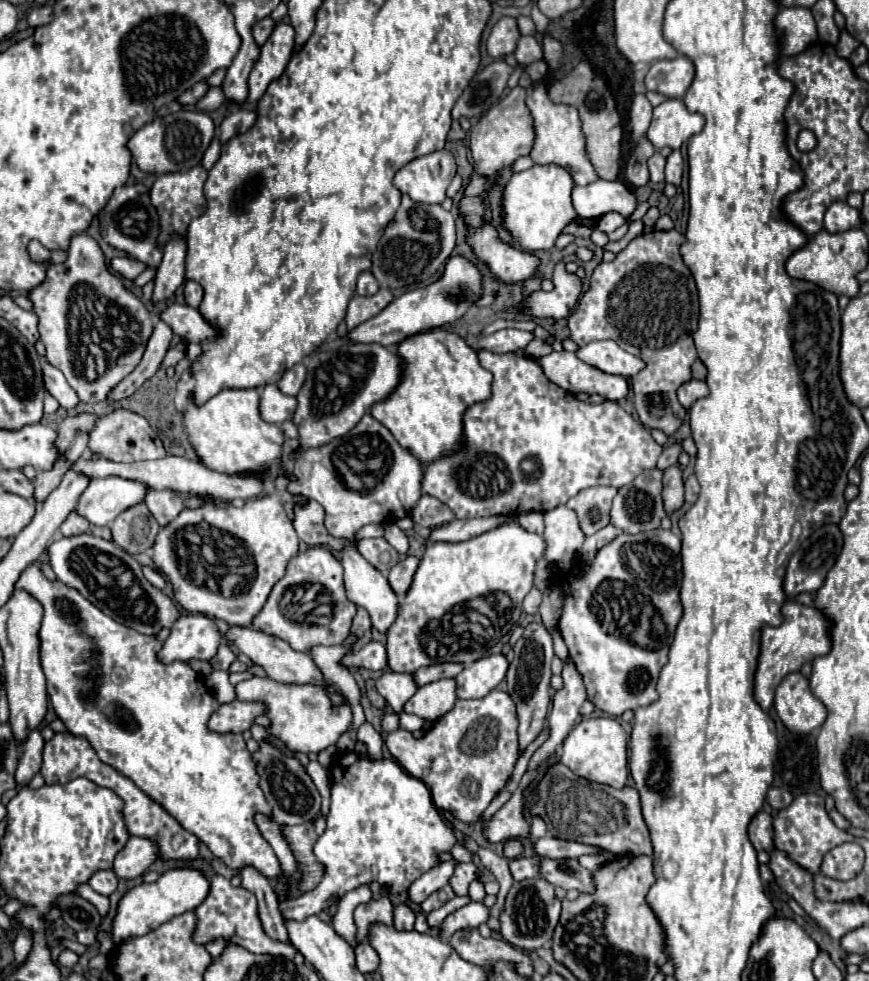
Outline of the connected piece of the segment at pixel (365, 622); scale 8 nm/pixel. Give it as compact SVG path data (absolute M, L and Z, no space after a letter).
M357 608L357 616L355 616L355 622L353 622L353 636L355 638L361 638L363 632L367 632L371 628L371 616L367 610L363 608Z

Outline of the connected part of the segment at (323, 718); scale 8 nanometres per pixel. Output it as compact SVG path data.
M247 678L235 686L237 698L243 702L263 702L267 708L267 718L271 720L271 726L267 732L283 742L293 752L321 752L323 748L335 744L339 736L349 728L351 724L351 708L347 704L333 708L331 700L327 698L325 690L321 686L283 686L271 678Z

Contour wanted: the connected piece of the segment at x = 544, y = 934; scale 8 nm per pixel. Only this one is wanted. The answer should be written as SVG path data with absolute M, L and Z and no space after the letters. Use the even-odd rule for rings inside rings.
M531 878L515 882L507 894L505 910L501 914L501 934L503 938L525 952L545 946L553 938L553 930L559 922L561 900L555 896L553 886L545 878Z

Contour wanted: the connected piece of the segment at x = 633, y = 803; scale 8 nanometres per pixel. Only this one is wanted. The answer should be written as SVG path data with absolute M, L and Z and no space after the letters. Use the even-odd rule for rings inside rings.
M563 762L551 764L537 782L535 800L529 806L529 814L531 818L543 818L549 834L555 838L593 844L615 854L653 854L649 830L641 816L637 790L629 786L615 790L605 784L589 782L573 774Z

